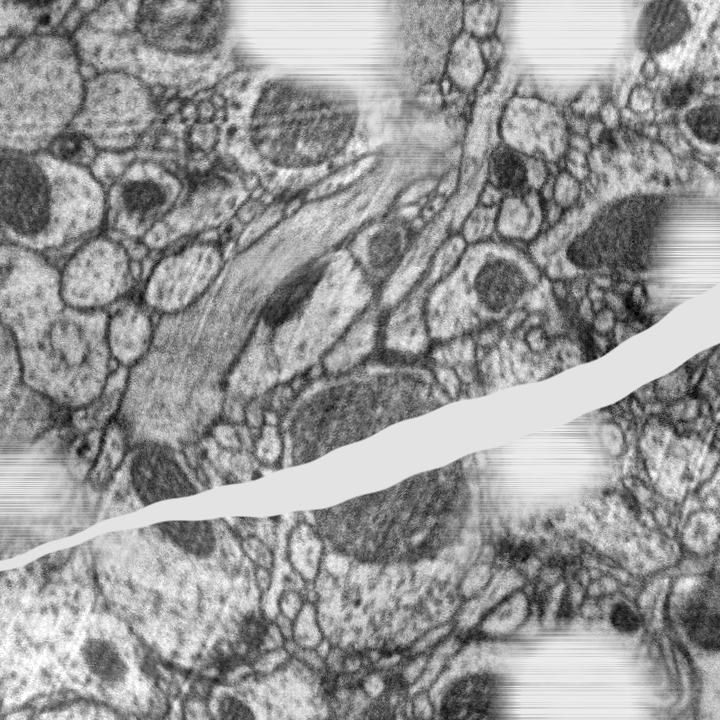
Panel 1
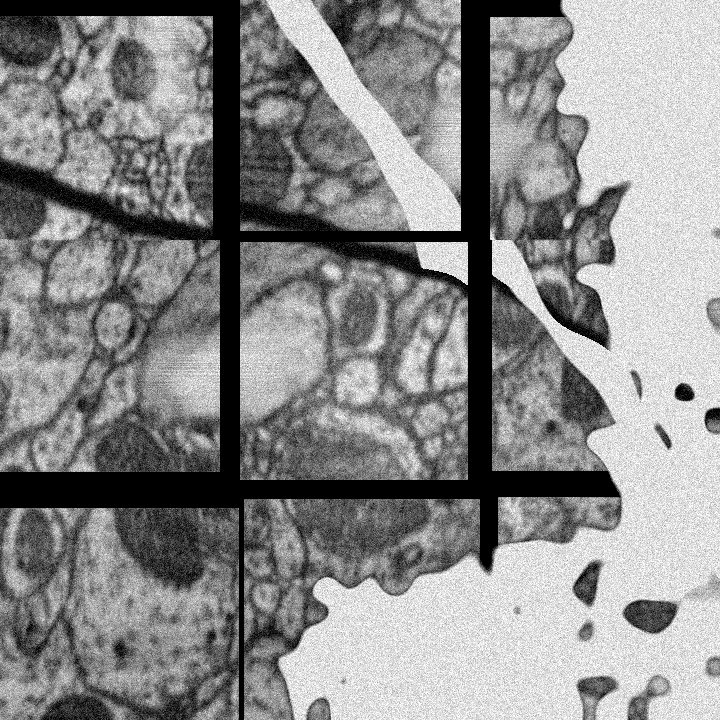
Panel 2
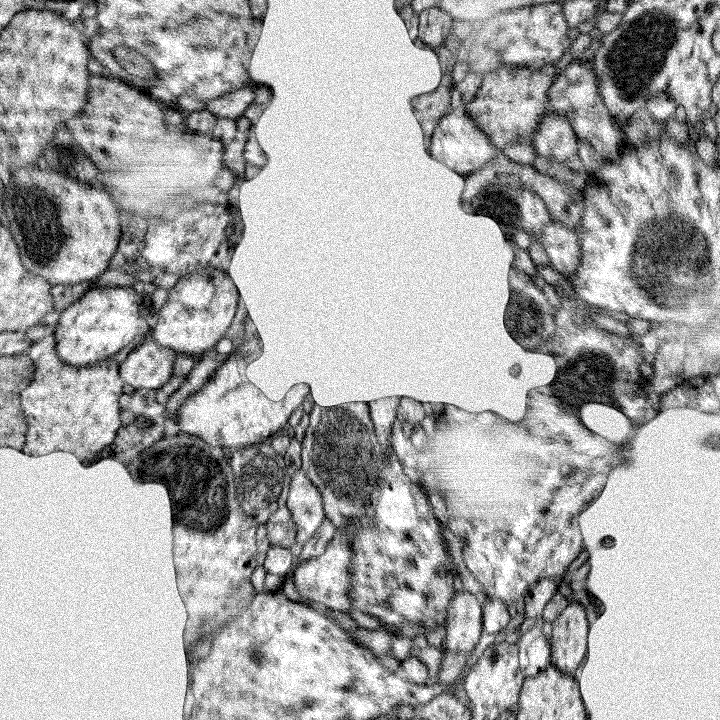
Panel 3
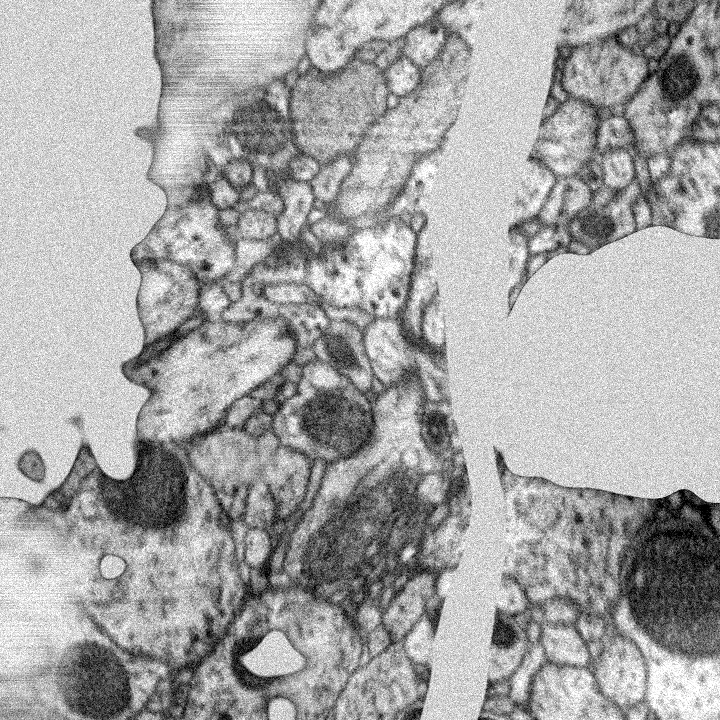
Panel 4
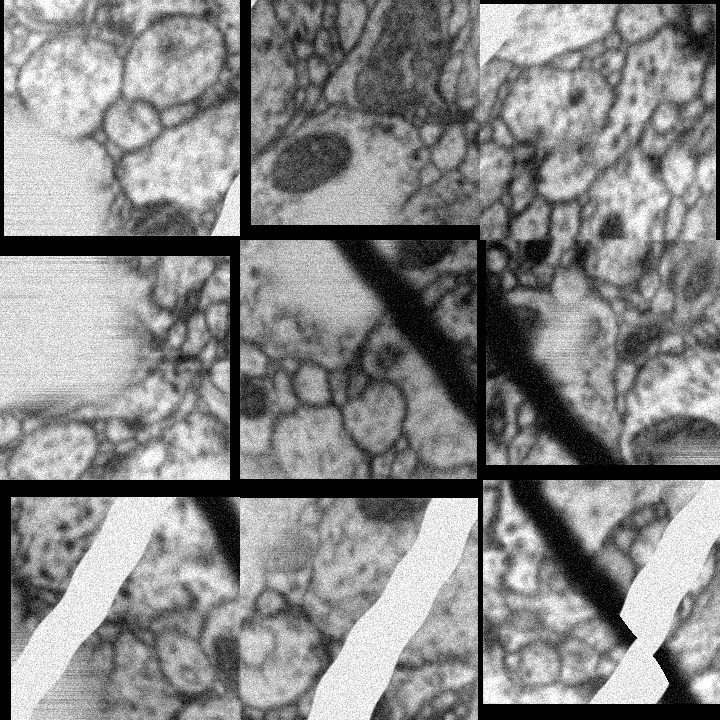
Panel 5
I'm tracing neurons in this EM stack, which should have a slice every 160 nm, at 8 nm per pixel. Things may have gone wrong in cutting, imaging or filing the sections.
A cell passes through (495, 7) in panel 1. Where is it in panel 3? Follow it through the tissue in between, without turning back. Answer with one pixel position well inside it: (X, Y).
(433, 26)

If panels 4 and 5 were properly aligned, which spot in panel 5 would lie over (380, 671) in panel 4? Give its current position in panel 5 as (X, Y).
(446, 187)

